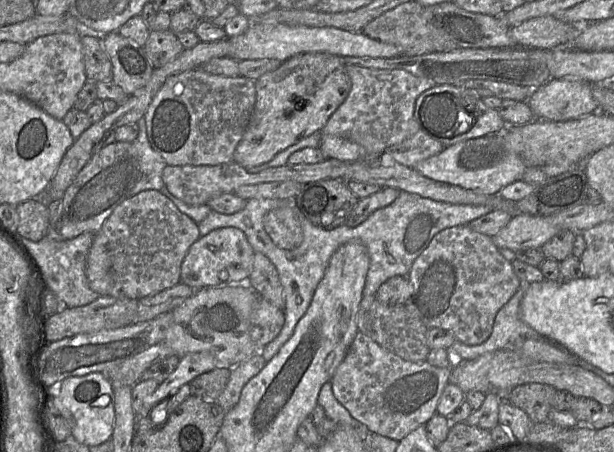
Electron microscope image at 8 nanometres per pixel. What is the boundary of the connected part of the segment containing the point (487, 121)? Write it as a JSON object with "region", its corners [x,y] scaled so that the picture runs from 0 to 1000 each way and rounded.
{"region":[[[785,223],[775,228],[770,254],[772,274],[764,290],[741,305],[725,310],[725,327],[800,294],[819,292],[826,281],[826,272],[818,263],[811,246],[790,235]]]}

